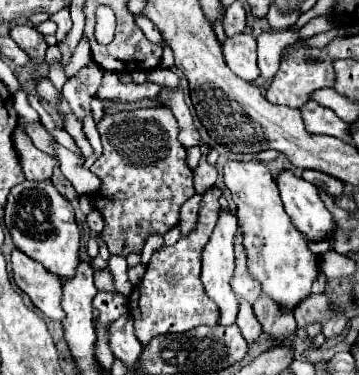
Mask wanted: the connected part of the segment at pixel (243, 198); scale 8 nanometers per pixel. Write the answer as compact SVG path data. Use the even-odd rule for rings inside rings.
M255 159L253 161L229 161L223 169L223 175L225 175L225 185L231 191L233 201L237 205L235 213L237 213L237 219L239 219L239 229L243 233L243 249L245 249L245 255L247 255L249 275L259 281L261 291L265 295L269 295L273 301L277 301L283 311L289 311L289 309L297 307L303 299L307 299L311 295L313 281L319 277L321 259L309 249L309 243L315 243L315 241L309 241L307 235L301 235L293 227L289 215L283 209L277 185L275 185L269 169L261 161L255 161Z

